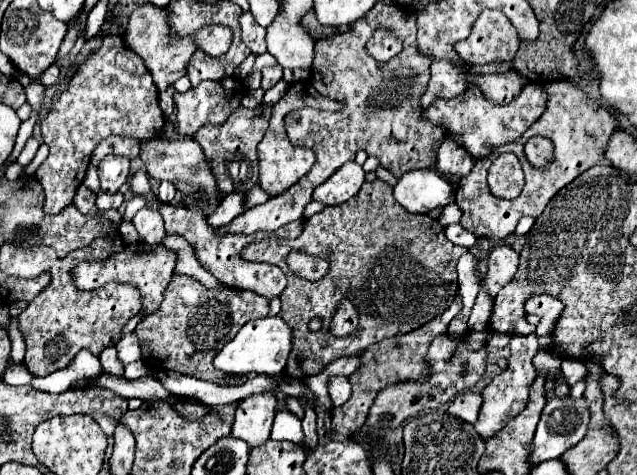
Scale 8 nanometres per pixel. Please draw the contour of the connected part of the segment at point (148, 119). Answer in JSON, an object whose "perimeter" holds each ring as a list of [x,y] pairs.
{"perimeter":[[[102,35],[100,47],[78,67],[68,89],[50,105],[40,121],[42,141],[50,149],[48,159],[36,171],[36,179],[46,195],[44,213],[56,215],[72,203],[86,175],[90,155],[102,139],[120,135],[144,141],[160,137],[162,127],[164,115],[158,107],[158,89],[144,61],[120,37]]]}

